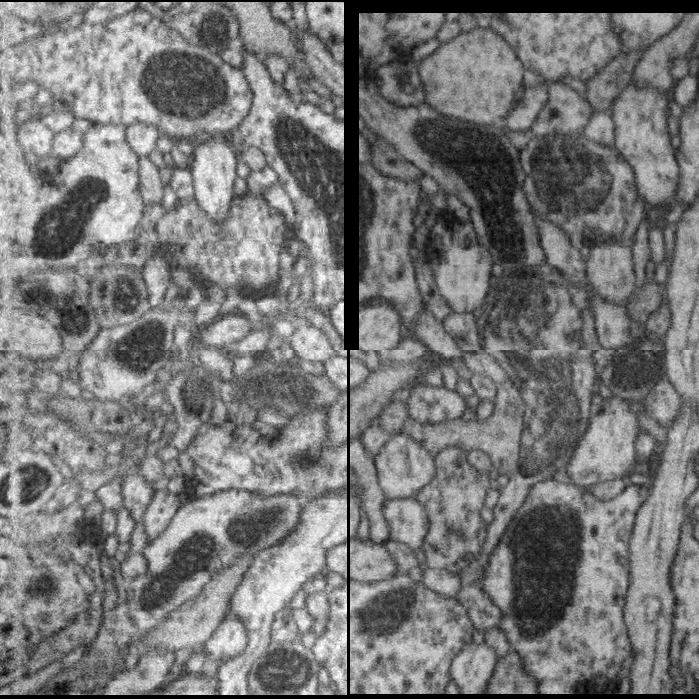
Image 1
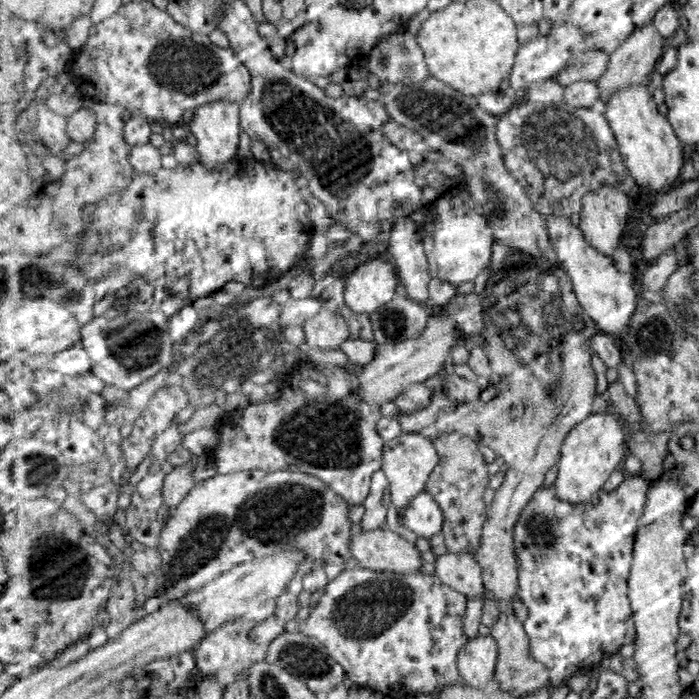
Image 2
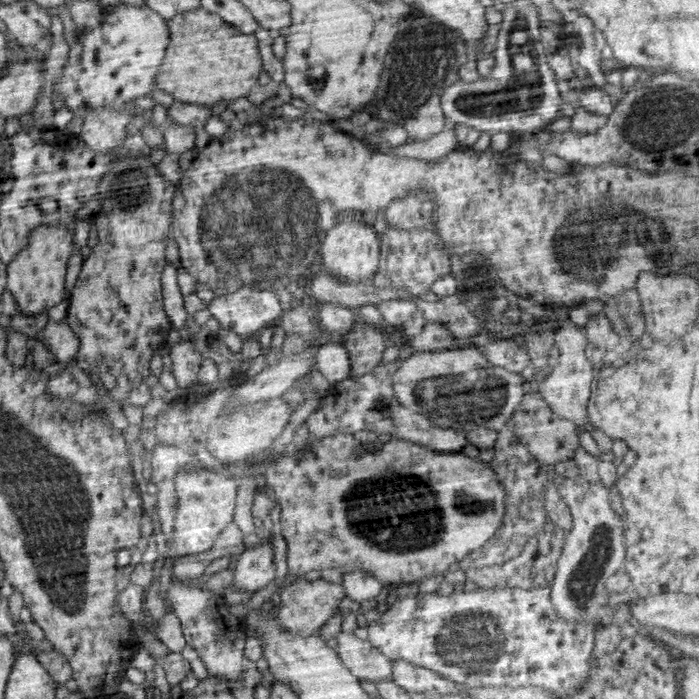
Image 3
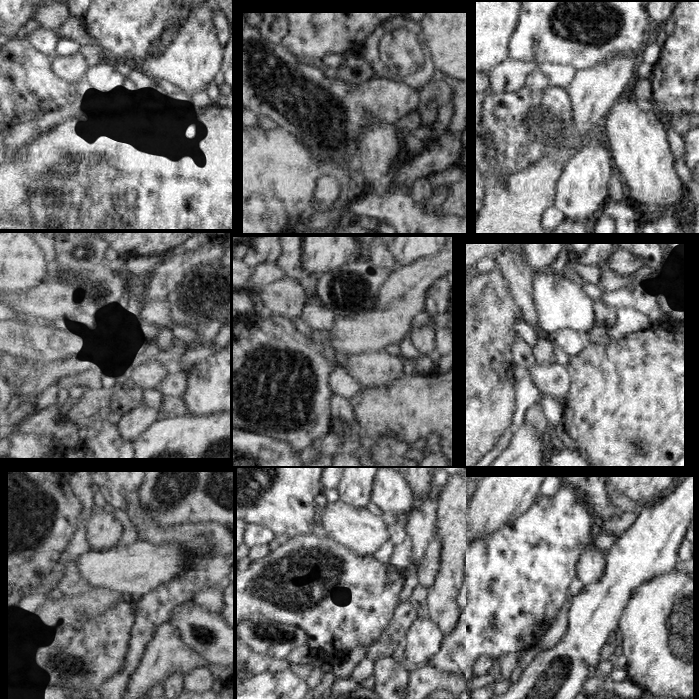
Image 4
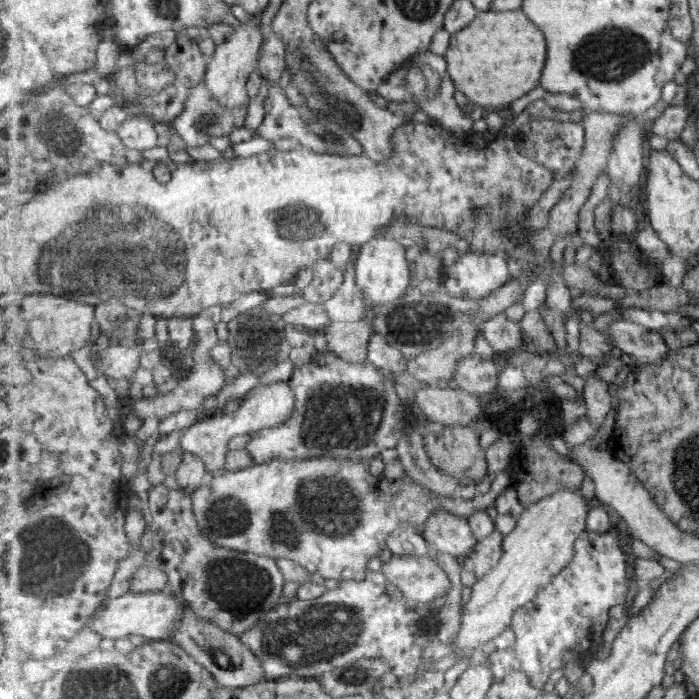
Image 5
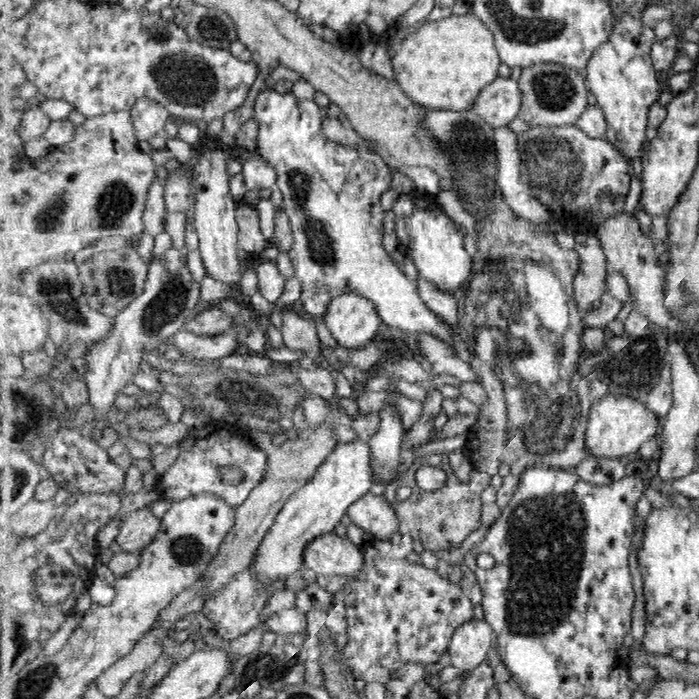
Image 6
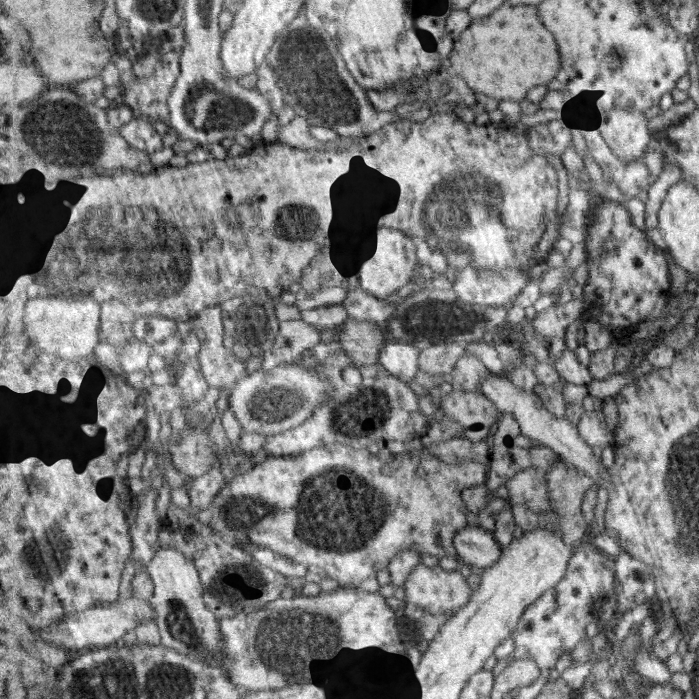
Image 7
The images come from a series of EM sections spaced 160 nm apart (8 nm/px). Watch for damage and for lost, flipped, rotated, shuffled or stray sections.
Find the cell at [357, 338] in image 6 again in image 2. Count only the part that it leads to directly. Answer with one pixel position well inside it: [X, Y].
[373, 285]

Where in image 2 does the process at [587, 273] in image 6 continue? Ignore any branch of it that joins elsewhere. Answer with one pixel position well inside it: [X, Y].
[604, 216]

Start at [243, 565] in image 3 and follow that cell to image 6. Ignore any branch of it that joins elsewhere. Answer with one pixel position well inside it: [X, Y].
[374, 513]

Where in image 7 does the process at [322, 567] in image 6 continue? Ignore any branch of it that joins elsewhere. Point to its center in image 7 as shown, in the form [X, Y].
[438, 592]

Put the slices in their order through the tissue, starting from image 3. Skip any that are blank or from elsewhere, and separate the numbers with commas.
3, 7, 5, 4, 2, 1, 6

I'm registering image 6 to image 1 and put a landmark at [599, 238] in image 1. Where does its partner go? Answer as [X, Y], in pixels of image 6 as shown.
[582, 226]

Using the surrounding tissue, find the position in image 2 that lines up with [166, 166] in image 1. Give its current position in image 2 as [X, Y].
[168, 150]

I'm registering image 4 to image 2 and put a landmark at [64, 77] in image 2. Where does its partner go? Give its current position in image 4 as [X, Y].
[42, 17]

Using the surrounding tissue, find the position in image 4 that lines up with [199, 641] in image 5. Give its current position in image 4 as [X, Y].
[158, 598]

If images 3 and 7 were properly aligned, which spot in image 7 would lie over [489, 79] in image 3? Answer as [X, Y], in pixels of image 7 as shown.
[238, 85]

